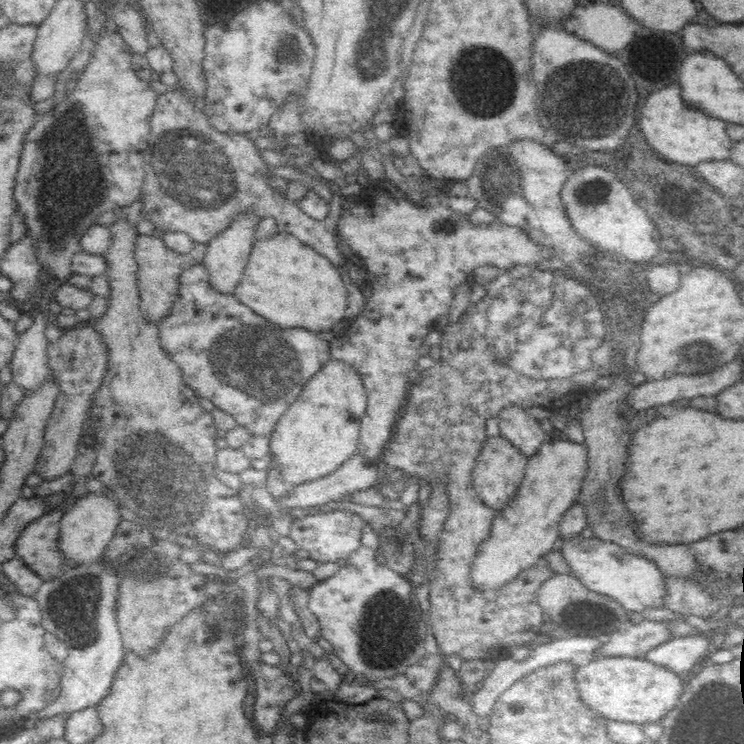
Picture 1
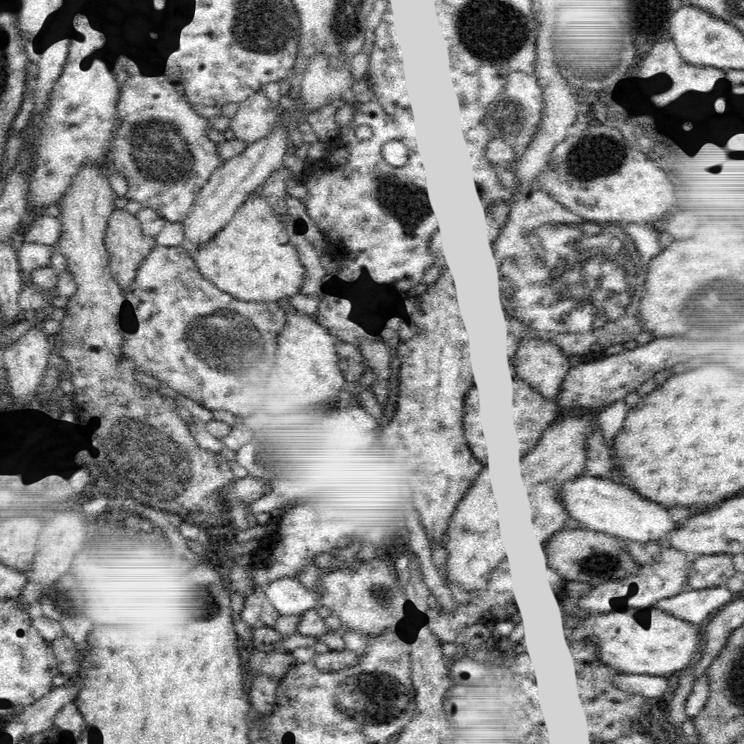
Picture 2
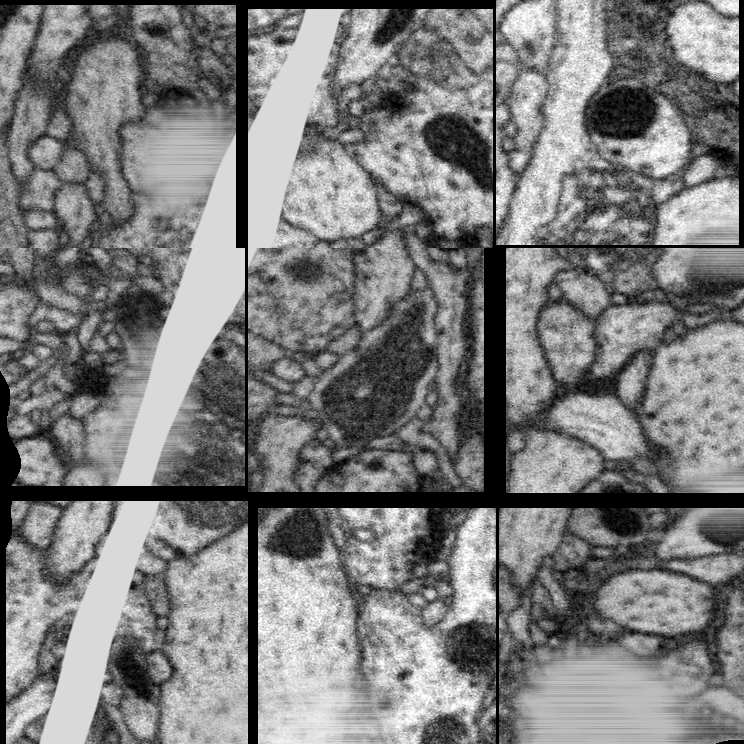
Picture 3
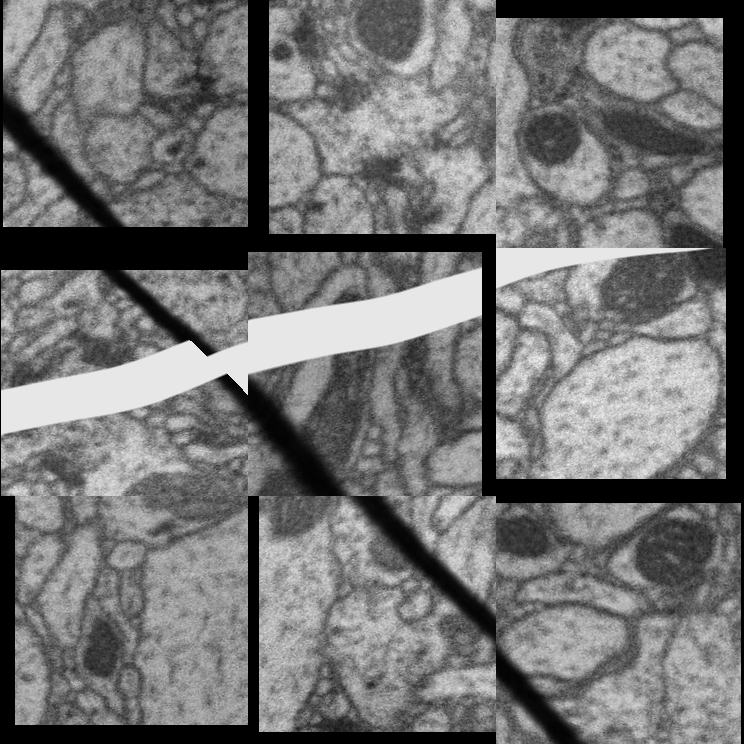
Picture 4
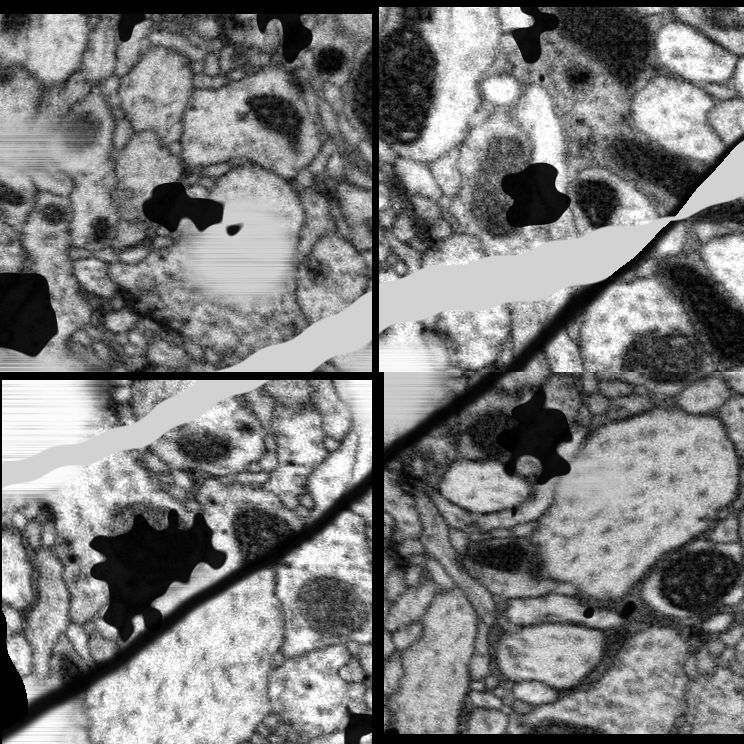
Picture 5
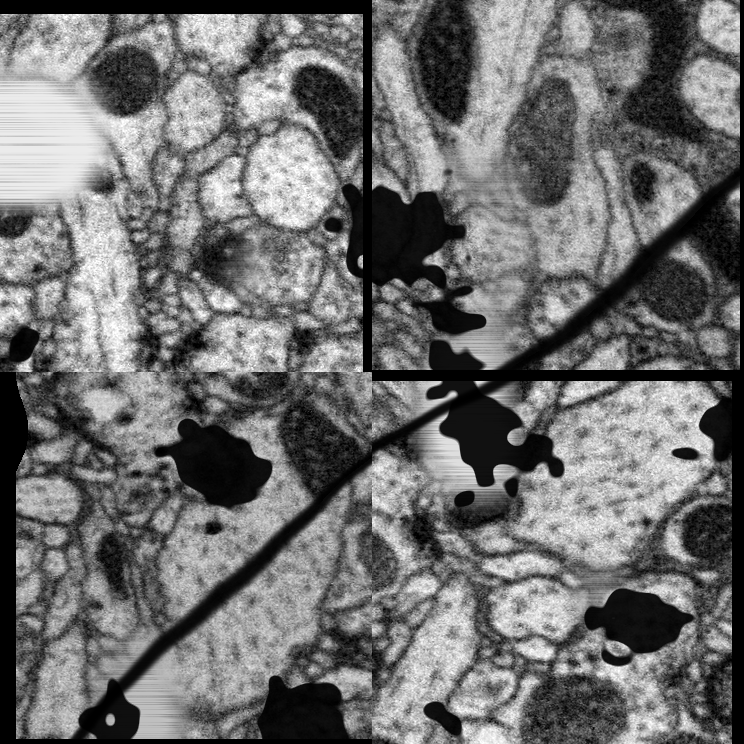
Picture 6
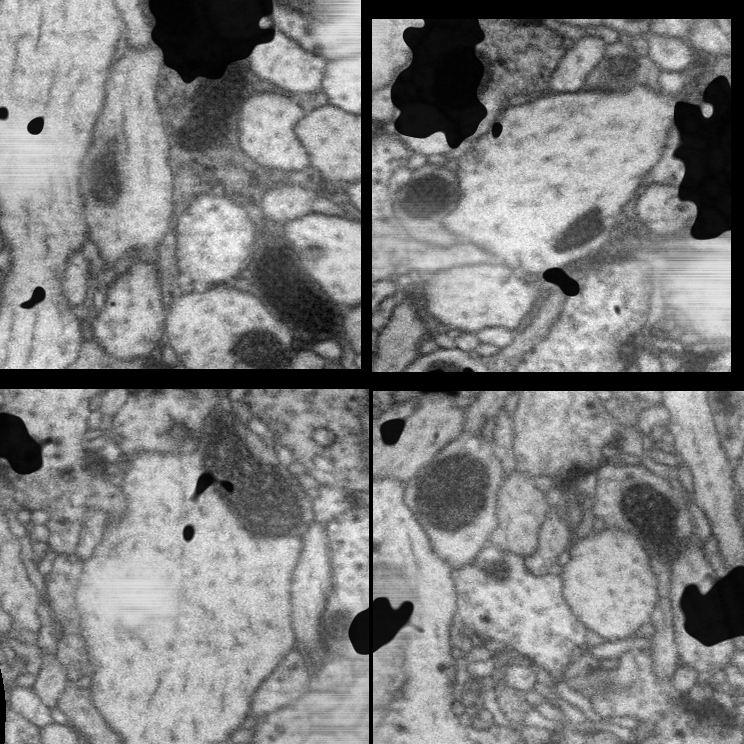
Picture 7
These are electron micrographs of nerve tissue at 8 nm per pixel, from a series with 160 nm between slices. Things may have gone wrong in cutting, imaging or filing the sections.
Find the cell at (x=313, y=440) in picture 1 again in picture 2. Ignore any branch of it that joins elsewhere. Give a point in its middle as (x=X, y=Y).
(x=307, y=375)

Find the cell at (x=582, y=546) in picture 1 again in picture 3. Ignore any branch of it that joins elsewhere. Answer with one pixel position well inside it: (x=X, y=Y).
(x=601, y=420)

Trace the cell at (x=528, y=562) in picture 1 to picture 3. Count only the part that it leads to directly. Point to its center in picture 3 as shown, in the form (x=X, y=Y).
(x=545, y=477)

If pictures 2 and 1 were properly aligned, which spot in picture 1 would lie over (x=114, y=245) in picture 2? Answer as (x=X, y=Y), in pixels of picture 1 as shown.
(x=145, y=257)

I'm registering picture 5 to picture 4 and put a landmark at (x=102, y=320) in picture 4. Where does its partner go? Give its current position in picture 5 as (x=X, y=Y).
(x=87, y=355)

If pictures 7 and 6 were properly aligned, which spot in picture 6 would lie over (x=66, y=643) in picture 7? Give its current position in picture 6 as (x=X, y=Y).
(x=144, y=591)

